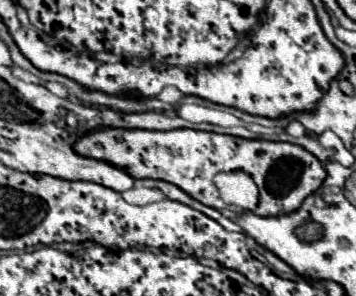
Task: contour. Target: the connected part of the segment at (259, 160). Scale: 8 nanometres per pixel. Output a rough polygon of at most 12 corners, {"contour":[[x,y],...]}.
{"contour":[[96,129],[80,155],[168,181],[196,201],[246,171],[256,215],[296,211],[324,165],[294,143],[194,129]]}

